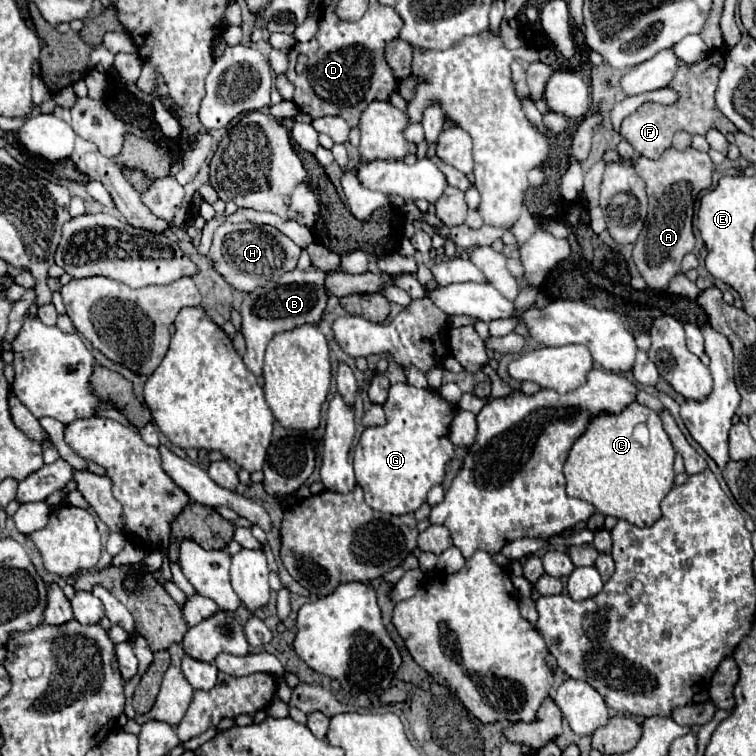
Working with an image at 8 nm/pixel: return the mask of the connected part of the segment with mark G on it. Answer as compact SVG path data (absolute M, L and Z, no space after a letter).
M397 382L391 384L383 410L387 422L383 426L367 428L355 446L355 480L363 488L365 500L371 508L401 516L423 506L427 492L433 486L443 484L447 464L457 456L449 438L457 408L431 388L415 388Z

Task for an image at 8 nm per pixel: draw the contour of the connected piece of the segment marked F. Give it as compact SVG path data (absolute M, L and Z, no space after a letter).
M719 50L709 52L701 62L695 64L687 64L683 60L679 60L677 72L673 76L673 80L669 82L669 88L673 88L679 98L677 102L665 106L665 104L657 104L657 102L645 102L641 104L631 116L627 116L621 124L621 136L635 148L637 154L657 160L667 148L671 148L671 140L675 132L689 132L689 134L707 134L711 128L719 130L721 134L729 134L729 132L737 132L737 128L715 108L715 84L717 84L717 76L723 70L725 64L725 56Z

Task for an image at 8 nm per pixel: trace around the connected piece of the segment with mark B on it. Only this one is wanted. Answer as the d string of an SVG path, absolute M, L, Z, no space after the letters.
M311 266L309 270L291 270L285 272L275 284L269 282L265 286L259 286L257 290L249 292L241 304L241 334L245 336L247 342L247 352L245 352L245 366L255 374L261 376L261 366L263 366L263 354L269 344L269 340L281 332L295 330L305 324L317 326L323 318L329 294L325 286L325 278L331 272L319 270Z

